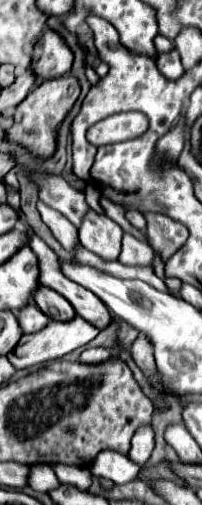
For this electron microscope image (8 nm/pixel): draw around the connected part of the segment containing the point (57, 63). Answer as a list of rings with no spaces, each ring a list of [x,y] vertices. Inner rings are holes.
[[[45,30],[35,44],[31,70],[37,70],[39,78],[49,80],[67,74],[71,70],[71,64],[73,52],[67,42],[55,30]]]

